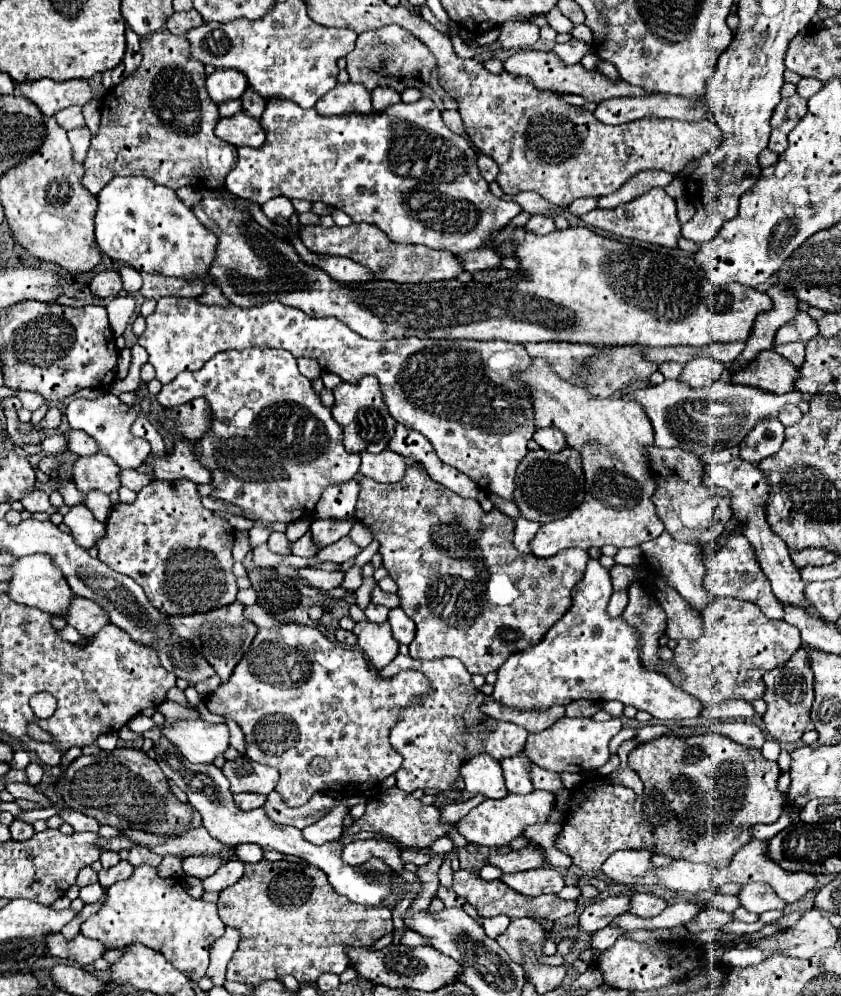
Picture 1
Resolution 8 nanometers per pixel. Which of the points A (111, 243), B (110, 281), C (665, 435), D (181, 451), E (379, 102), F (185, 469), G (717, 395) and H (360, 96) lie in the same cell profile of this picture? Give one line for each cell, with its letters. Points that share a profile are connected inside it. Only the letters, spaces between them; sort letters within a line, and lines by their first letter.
A
B
C G
D F
E
H

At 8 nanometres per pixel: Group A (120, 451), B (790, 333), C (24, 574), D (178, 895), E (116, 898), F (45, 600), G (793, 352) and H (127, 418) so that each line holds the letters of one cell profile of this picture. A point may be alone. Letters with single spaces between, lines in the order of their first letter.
A H
B
C F
D E
G

